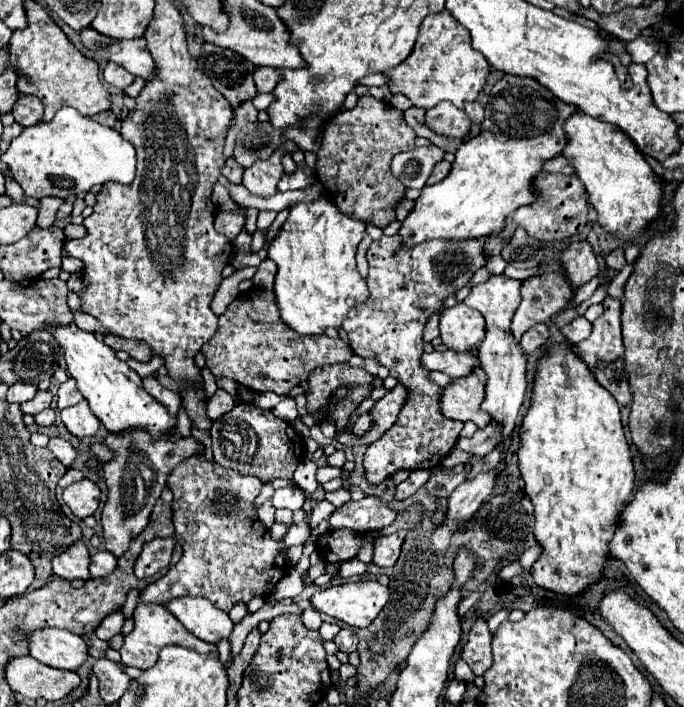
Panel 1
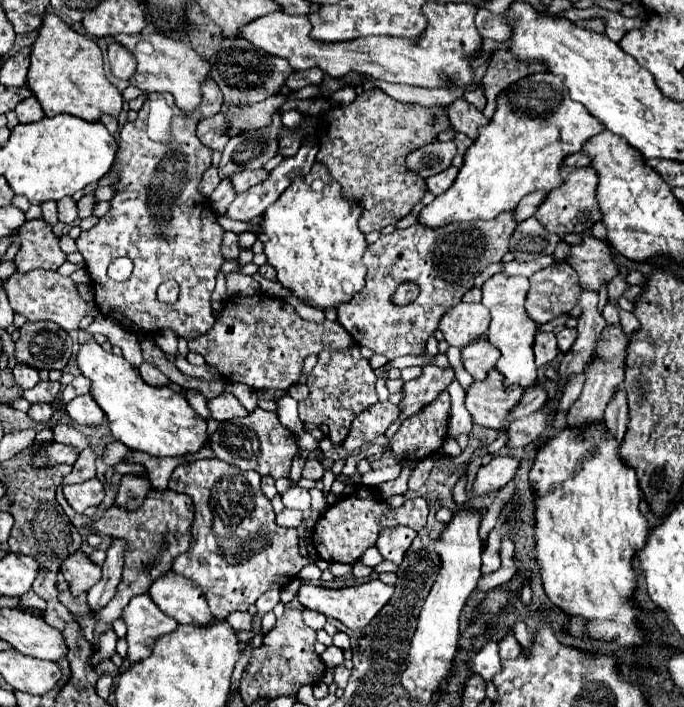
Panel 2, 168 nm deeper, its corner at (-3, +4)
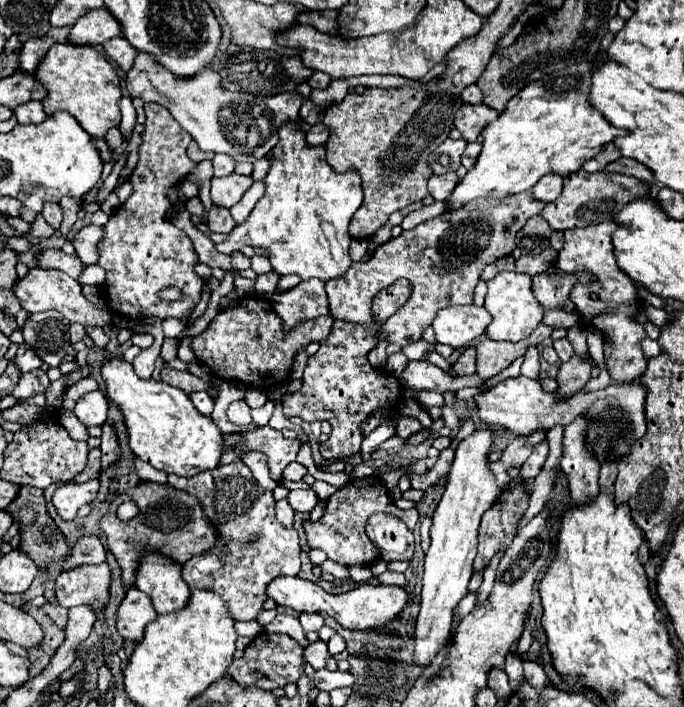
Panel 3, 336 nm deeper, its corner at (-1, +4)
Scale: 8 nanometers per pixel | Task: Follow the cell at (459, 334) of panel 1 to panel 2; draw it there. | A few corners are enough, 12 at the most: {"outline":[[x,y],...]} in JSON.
{"outline":[[459,303],[439,323],[445,341],[465,347],[481,339],[491,313]]}

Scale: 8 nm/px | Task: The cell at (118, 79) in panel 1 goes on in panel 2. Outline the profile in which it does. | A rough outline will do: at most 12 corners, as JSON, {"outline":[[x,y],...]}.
{"outline":[[111,41],[107,55],[113,75],[131,79],[137,65],[127,47]]}

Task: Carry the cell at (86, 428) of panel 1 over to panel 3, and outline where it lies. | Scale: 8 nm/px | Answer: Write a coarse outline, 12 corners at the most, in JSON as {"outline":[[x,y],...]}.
{"outline":[[103,391],[83,395],[73,413],[85,427],[103,425],[107,397]]}

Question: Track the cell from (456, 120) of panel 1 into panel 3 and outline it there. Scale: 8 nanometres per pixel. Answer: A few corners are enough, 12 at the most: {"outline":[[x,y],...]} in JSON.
{"outline":[[463,103],[455,127],[465,141],[481,141],[481,129],[499,117],[485,103]]}

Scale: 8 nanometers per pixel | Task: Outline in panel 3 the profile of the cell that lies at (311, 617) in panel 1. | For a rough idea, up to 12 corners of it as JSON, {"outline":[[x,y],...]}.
{"outline":[[301,613],[305,633],[319,631],[323,617],[319,613]]}

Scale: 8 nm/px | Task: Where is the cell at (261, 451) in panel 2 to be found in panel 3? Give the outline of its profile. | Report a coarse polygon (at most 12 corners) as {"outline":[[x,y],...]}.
{"outline":[[269,425],[223,437],[239,459],[249,451],[267,457],[275,481],[295,461],[297,439]]}

